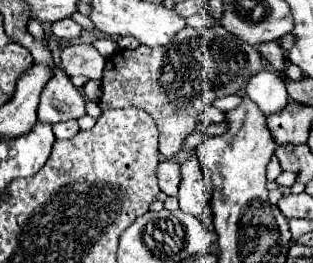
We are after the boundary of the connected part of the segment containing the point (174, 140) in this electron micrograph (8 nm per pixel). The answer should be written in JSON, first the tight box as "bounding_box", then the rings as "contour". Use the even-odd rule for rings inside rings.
{"bounding_box":[99,26,263,158],"contour":[[[223,26],[205,30],[185,28],[173,38],[173,46],[161,46],[157,50],[139,46],[135,50],[119,50],[107,58],[99,106],[101,110],[125,106],[147,110],[159,128],[159,152],[165,158],[173,158],[183,150],[185,138],[195,132],[201,112],[213,100],[243,90],[259,70],[263,70],[261,54],[229,30],[223,30]]]}

